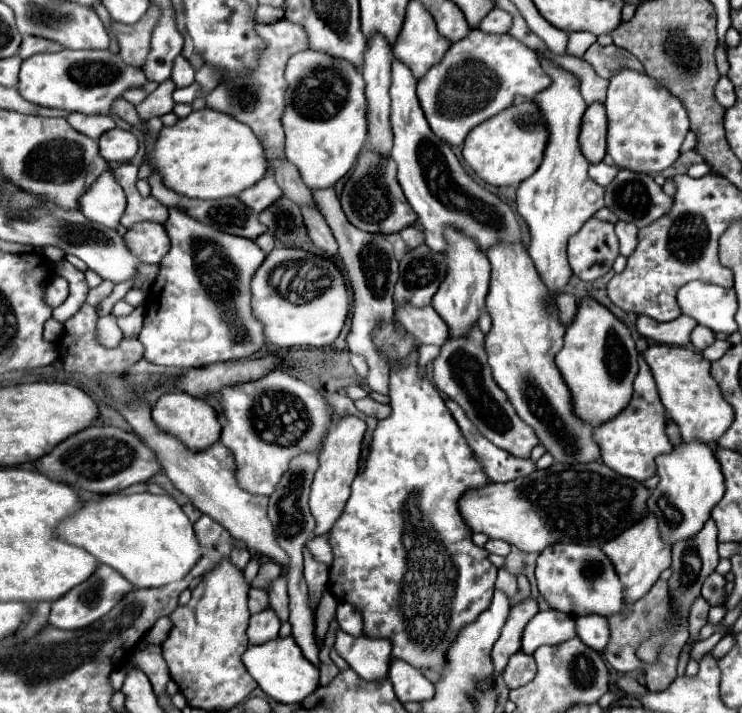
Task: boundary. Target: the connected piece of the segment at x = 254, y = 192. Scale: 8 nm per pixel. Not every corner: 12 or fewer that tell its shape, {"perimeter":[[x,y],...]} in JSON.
{"perimeter":[[272,175],[240,193],[246,205],[262,213],[282,197]]}

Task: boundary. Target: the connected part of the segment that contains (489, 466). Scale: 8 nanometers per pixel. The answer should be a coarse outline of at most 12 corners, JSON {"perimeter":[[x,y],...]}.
{"perimeter":[[448,399],[466,443],[490,481],[506,483],[536,471],[536,463],[512,457],[486,441]]}

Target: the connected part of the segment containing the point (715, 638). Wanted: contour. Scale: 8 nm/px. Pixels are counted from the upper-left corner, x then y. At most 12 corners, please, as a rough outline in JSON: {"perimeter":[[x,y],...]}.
{"perimeter":[[716,631],[709,638],[697,641],[690,657],[699,662],[714,648],[724,631]]}

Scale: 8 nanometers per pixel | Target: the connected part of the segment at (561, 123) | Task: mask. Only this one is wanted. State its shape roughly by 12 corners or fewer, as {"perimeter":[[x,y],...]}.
{"perimeter":[[542,61],[534,101],[550,125],[538,171],[516,191],[528,253],[556,297],[566,241],[604,207],[578,133],[580,83]]}

